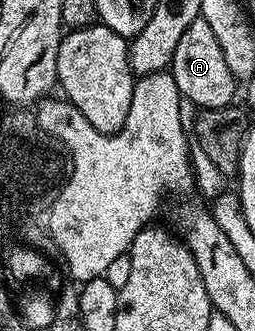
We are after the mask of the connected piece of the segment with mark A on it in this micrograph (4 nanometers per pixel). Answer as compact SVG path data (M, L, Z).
M201 18L185 26L185 34L181 34L181 42L177 42L177 50L173 50L169 71L177 82L180 97L193 102L196 109L226 108L234 101L231 99L235 96L237 79L225 62L221 45L217 42L212 27Z

